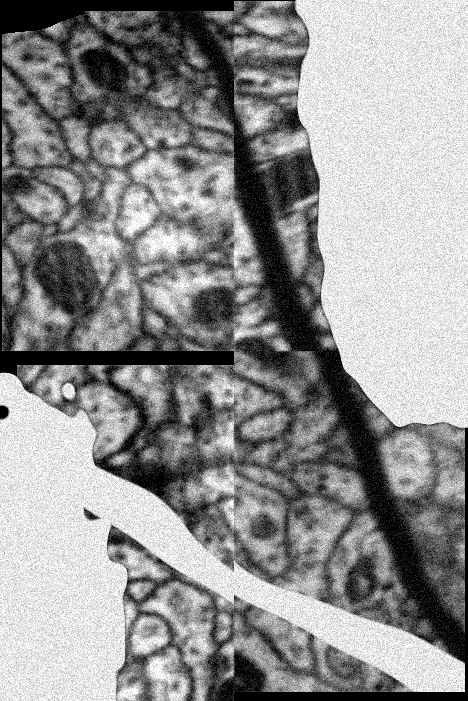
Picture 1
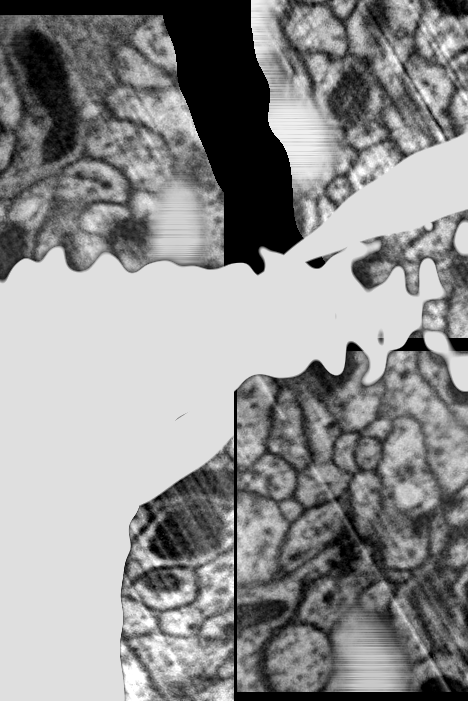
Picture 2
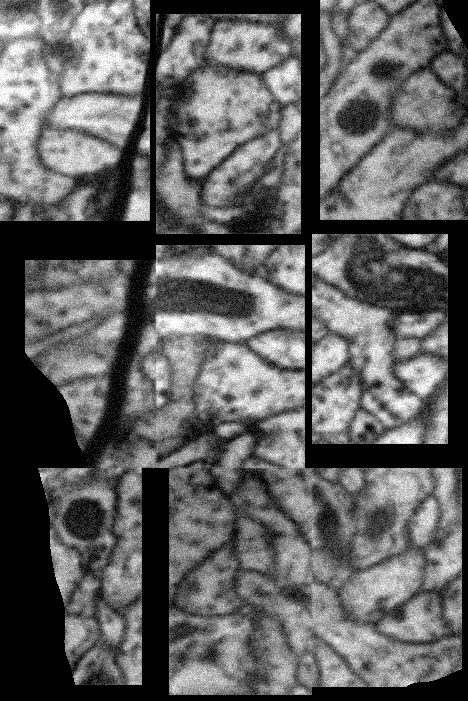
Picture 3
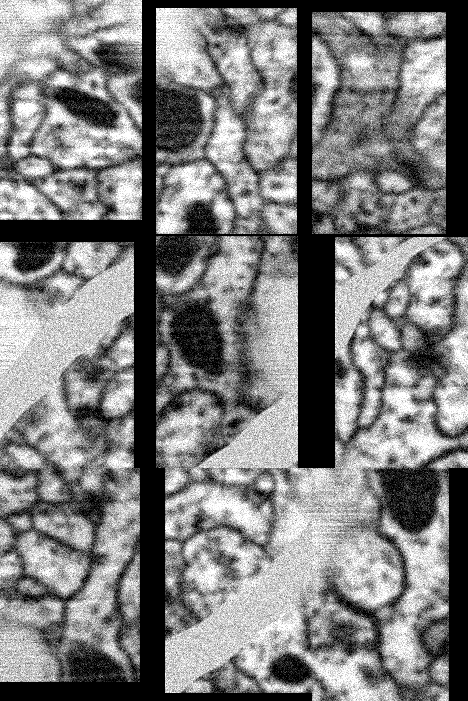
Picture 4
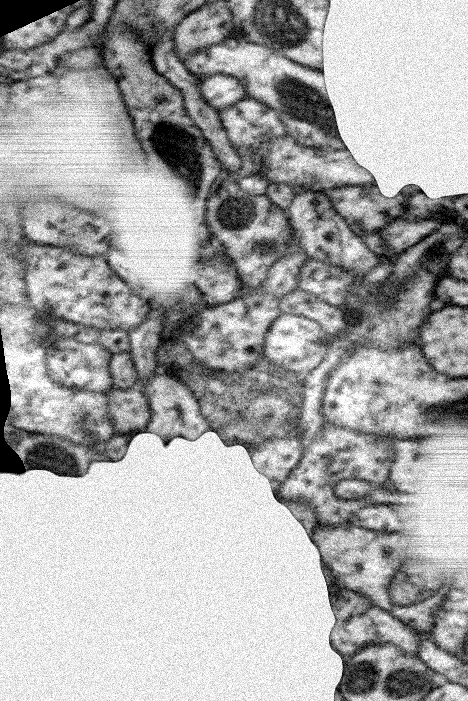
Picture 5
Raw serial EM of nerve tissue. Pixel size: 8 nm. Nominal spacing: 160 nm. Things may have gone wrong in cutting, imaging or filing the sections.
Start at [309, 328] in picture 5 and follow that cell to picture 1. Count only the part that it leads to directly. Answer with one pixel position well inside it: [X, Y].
[271, 425]

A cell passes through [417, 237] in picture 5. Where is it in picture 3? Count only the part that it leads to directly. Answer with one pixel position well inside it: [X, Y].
[407, 325]

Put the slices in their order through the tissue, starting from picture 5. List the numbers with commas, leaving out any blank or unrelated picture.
5, 3, 1, 2, 4

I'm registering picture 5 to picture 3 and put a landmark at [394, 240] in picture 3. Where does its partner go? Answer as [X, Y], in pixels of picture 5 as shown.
[419, 330]

